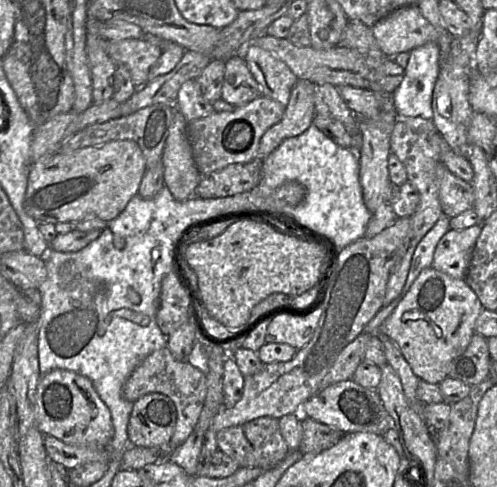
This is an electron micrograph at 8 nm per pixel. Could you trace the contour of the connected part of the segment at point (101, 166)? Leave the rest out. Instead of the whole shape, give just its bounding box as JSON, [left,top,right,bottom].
[23,140,147,224]

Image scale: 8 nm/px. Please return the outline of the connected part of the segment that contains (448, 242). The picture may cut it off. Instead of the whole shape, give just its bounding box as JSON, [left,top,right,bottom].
[432,224,481,280]

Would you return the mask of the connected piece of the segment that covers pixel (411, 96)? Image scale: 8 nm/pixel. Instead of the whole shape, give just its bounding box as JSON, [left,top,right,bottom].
[392,42,440,121]

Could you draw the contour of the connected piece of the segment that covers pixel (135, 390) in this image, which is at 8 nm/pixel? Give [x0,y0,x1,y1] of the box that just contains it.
[122,347,207,451]

